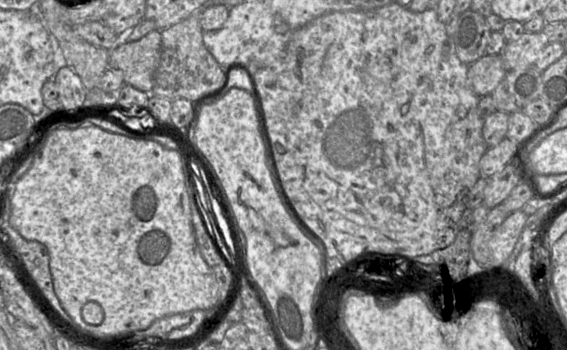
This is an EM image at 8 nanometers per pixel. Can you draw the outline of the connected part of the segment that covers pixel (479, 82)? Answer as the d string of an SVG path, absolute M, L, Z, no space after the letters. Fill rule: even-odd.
M485 54L469 65L468 80L472 90L479 96L490 95L507 73L501 55Z

